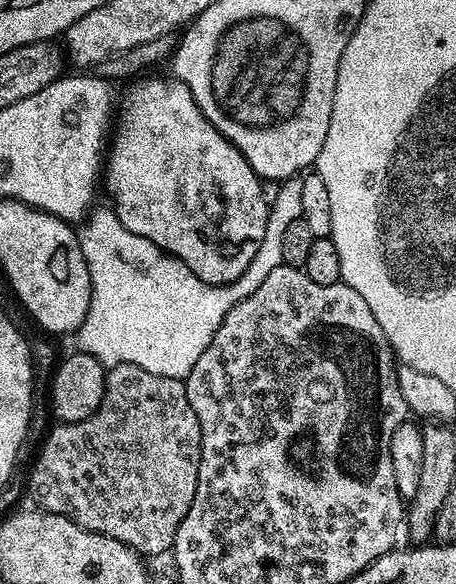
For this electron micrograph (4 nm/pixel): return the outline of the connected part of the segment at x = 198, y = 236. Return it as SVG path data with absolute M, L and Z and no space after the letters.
M166 78L160 83L147 79L144 83L137 84L135 91L127 95L127 108L124 109L123 116L121 116L122 111L118 116L117 126L114 128L113 138L110 140L109 150L105 155L105 187L107 183L107 195L111 198L109 203L114 208L115 216L119 218L121 225L129 229L129 233L137 233L143 235L145 241L153 241L153 245L157 245L159 250L174 255L186 267L190 267L191 272L198 275L201 281L213 287L225 287L228 283L237 281L249 269L253 257L257 257L257 245L262 243L265 237L265 206L269 201L268 196L267 199L263 196L265 183L256 171L250 170L249 161L245 161L245 157L240 155L239 150L231 146L230 141L224 139L223 134L215 130L215 126L207 121L205 113L199 112L193 93L187 91L183 84L174 78Z

